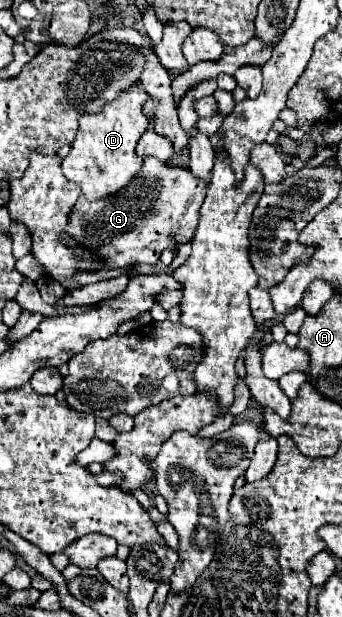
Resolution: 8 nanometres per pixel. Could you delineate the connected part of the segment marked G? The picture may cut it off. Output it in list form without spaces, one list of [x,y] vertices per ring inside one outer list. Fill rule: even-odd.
[[[143,160],[141,172],[129,186],[121,188],[117,196],[105,200],[85,200],[81,196],[69,212],[69,234],[77,246],[89,250],[103,262],[105,270],[131,266],[137,262],[157,264],[163,250],[171,250],[173,242],[179,246],[191,242],[199,222],[199,208],[205,200],[207,184],[197,180],[187,166],[169,164],[161,160]]]

